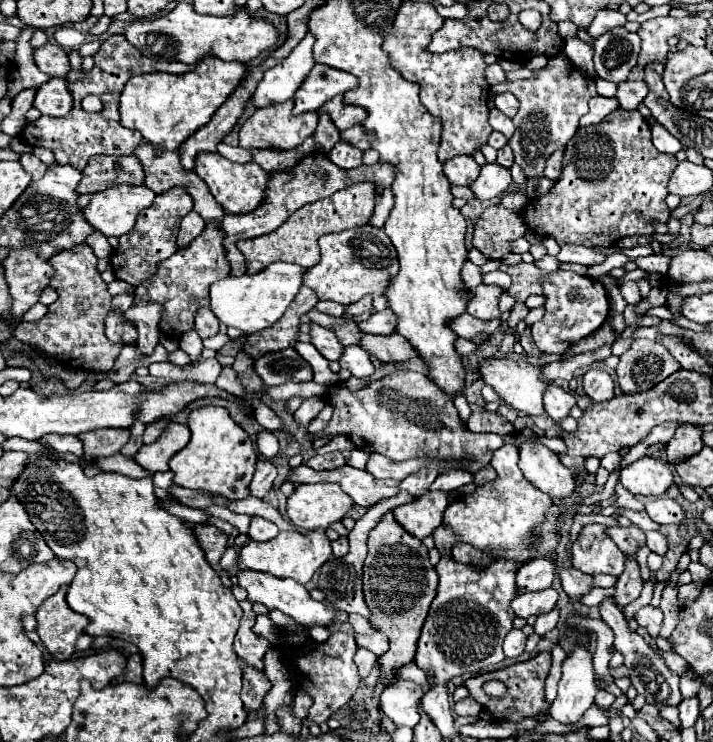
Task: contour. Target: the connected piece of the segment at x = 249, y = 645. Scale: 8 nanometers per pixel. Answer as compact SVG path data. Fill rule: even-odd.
M248 599L240 601L240 607L242 607L242 619L240 619L240 627L238 627L238 633L236 633L236 639L234 639L234 651L238 657L242 657L244 661L248 661L252 667L256 669L264 669L262 667L262 657L268 649L268 641L264 639L258 639L252 631L254 627L254 619L256 619L256 613L252 611L252 605Z

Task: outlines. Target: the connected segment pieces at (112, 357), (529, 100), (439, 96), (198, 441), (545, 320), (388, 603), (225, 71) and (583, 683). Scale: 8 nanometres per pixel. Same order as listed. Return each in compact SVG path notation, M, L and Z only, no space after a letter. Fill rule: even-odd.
M86 243L50 257L50 265L54 267L50 287L58 293L58 299L48 305L48 313L40 321L20 321L14 329L14 337L24 345L42 351L46 357L72 363L82 367L82 371L110 371L122 351L122 345L110 343L104 335L104 317L110 311L110 293L96 269L96 261L98 257Z
M560 53L548 61L548 69L540 71L536 77L512 81L508 85L492 87L492 93L510 91L520 99L520 109L514 117L516 133L510 137L508 145L514 151L514 163L522 167L526 177L542 177L548 157L556 149L564 149L566 143L578 131L578 121L588 113L588 101L596 95L594 81L582 77L580 71L570 63L570 59Z
M404 1L402 7L398 9L396 21L392 31L386 35L382 49L390 55L392 65L408 79L408 81L416 81L420 85L420 101L422 105L436 115L444 129L442 129L442 141L440 141L440 149L438 149L438 159L444 163L456 155L472 155L474 151L480 151L482 145L488 143L488 137L492 133L492 127L488 123L488 99L490 99L490 85L486 81L484 69L488 67L484 61L484 55L478 53L478 49L456 49L450 53L430 53L426 49L426 45L430 45L430 37L444 25L444 17L438 15L438 11L432 5L426 3L408 3Z
M204 405L188 415L192 431L190 443L170 459L174 483L188 489L204 489L228 499L250 497L250 477L254 475L258 455L248 433L230 417L228 409Z
M556 271L550 277L546 277L544 295L546 295L546 305L544 305L546 315L530 327L532 339L542 353L564 353L572 343L594 333L606 321L606 317L610 313L610 303L608 303L604 285L598 279L584 277L574 271ZM572 289L578 289L578 293L580 293L580 297L576 301L568 299L568 293Z
M390 511L370 531L362 583L364 599L370 609L370 623L390 641L390 649L378 657L380 683L392 685L398 681L398 669L410 665L416 657L418 637L426 621L430 603L436 597L438 575L434 565L428 561L428 549L424 547L424 543L406 533L390 515Z
M202 57L198 65L182 75L134 75L120 95L120 121L124 127L138 129L142 137L158 145L158 149L178 149L196 129L206 125L214 111L228 99L246 73L246 65L238 61L218 61L218 57Z
M576 643L572 651L568 653L566 661L562 663L562 677L558 681L558 697L552 703L550 717L560 723L576 723L582 717L582 713L594 703L596 693L598 693L598 685L596 685L596 675L592 665L592 653L586 645Z

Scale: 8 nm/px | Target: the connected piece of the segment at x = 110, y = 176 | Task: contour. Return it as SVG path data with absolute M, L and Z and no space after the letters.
M94 155L82 173L84 173L84 177L78 185L78 193L100 193L100 191L106 191L106 189L118 187L118 185L144 185L144 169L142 169L140 161L132 155L122 155L122 157Z

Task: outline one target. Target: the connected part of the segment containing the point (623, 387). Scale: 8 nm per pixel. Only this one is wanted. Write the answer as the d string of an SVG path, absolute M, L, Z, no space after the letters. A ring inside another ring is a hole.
M634 339L630 349L620 357L618 387L622 393L642 393L670 377L680 369L680 363L668 349L656 341Z

